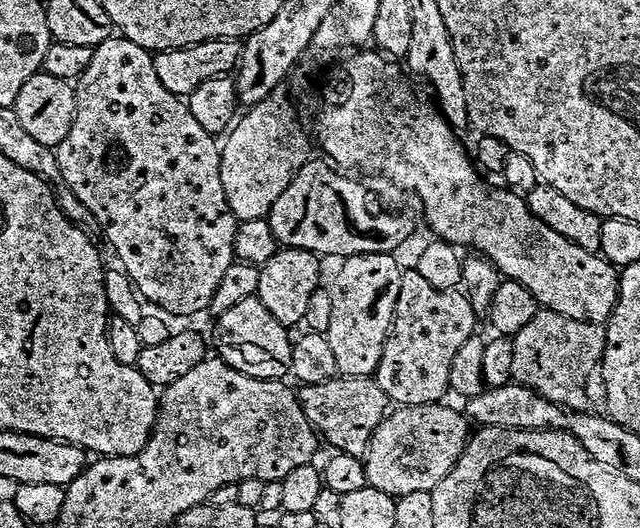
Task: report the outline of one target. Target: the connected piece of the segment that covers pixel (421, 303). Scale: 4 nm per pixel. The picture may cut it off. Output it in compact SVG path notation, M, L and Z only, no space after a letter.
M413 266L407 267L400 278L400 298L396 298L396 310L390 333L384 342L380 362L373 374L380 390L384 390L390 401L398 406L439 403L445 397L442 395L450 392L452 358L456 358L460 346L464 346L464 342L468 342L468 338L475 335L474 319L476 313L465 291L453 288L436 290L436 286L431 286Z

